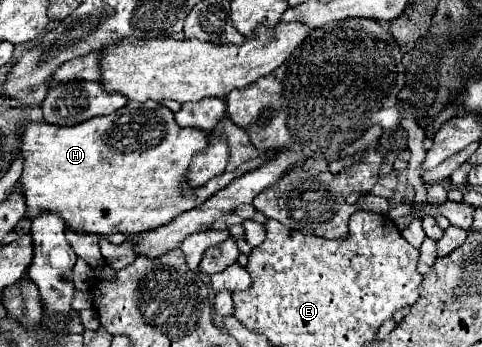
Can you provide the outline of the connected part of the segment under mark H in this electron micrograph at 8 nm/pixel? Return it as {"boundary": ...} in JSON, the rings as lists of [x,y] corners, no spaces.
{"boundary":[[[128,101],[122,109],[118,109],[118,113],[110,113],[106,117],[94,117],[94,119],[88,119],[84,123],[78,123],[74,127],[56,127],[56,125],[50,125],[50,123],[28,123],[24,133],[22,133],[22,147],[20,151],[24,153],[26,157],[26,163],[24,163],[24,171],[22,171],[22,177],[18,179],[18,185],[22,185],[24,189],[24,195],[26,195],[26,207],[28,207],[28,213],[26,217],[36,217],[40,211],[58,211],[62,215],[62,219],[66,221],[66,227],[74,229],[74,231],[80,231],[80,233],[96,233],[96,235],[108,235],[108,233],[124,233],[124,235],[130,235],[130,233],[144,233],[144,231],[150,231],[150,229],[158,229],[160,225],[166,225],[170,223],[174,217],[190,211],[190,209],[196,209],[198,205],[202,205],[204,201],[208,201],[216,191],[224,189],[226,185],[230,185],[230,181],[238,179],[242,173],[250,173],[250,169],[258,169],[262,167],[270,157],[274,157],[276,153],[280,151],[286,151],[286,149],[278,149],[278,151],[266,151],[246,163],[242,163],[242,167],[238,167],[234,173],[222,173],[214,179],[210,179],[206,185],[202,187],[190,187],[188,181],[186,181],[186,173],[190,171],[190,161],[194,157],[194,153],[202,153],[202,149],[206,147],[206,141],[208,141],[208,133],[202,133],[200,129],[194,129],[194,127],[180,127],[176,121],[174,121],[174,113],[160,105],[160,103],[154,103],[154,101],[146,101],[146,103],[138,103],[138,101]]]}

